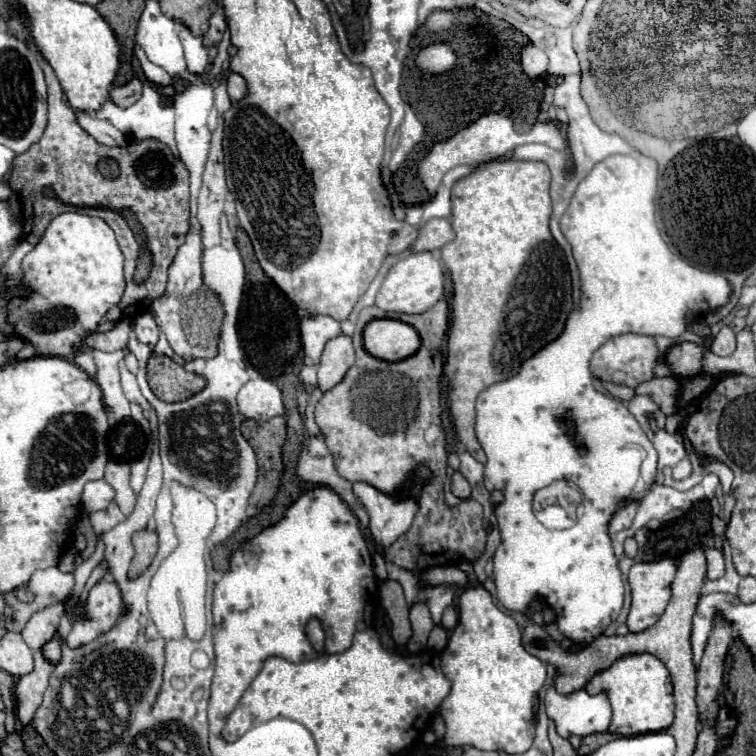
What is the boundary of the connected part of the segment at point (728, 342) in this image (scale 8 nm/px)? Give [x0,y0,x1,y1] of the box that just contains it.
[710,325,736,355]

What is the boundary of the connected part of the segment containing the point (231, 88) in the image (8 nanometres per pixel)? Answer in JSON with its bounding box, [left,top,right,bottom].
[226,73,246,101]

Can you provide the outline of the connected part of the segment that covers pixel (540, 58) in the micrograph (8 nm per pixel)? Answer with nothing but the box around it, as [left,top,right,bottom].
[522,45,548,77]

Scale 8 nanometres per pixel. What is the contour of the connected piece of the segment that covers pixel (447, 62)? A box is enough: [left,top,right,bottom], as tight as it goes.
[416,43,456,73]

